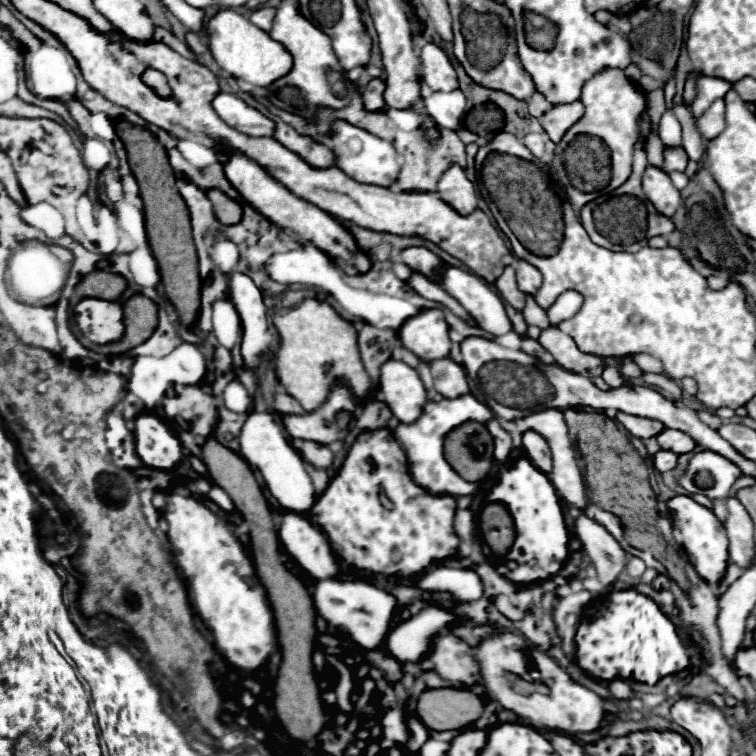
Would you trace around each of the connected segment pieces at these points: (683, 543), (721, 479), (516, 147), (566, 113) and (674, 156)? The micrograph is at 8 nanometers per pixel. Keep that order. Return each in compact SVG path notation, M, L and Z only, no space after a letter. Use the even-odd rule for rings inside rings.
M673 496L669 502L667 502L667 508L669 508L669 520L673 524L673 534L675 534L675 540L683 552L683 556L693 564L693 568L697 570L697 574L713 584L713 582L719 582L727 570L727 534L725 534L725 528L723 524L717 520L717 516L697 504L691 496Z
M711 450L707 452L699 452L691 458L689 468L685 470L685 476L679 480L679 484L689 492L689 494L707 494L709 498L717 500L717 498L725 498L729 494L729 488L735 484L737 478L741 478L743 472L737 468L737 464L729 462L727 458L723 458L721 454L715 454ZM707 470L713 476L713 486L711 488L699 488L695 484L697 472Z
M499 132L487 146L483 146L477 154L477 164L483 164L485 158L491 152L501 152L501 154L511 154L511 156L519 156L523 160L535 160L535 156L509 132Z
M575 100L573 104L557 104L551 106L549 112L545 112L545 116L541 116L541 126L545 128L545 132L549 134L549 138L557 144L563 134L583 116L583 104L579 100Z
M665 146L663 148L663 164L661 168L665 172L685 172L687 168L687 152L683 146Z

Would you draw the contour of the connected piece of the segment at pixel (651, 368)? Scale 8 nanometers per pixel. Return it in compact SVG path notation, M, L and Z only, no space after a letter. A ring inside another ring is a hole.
M635 354L635 356L633 356L633 360L635 360L635 364L637 364L643 372L657 372L657 374L661 374L661 372L663 372L661 362L659 362L657 358L649 356L649 354Z

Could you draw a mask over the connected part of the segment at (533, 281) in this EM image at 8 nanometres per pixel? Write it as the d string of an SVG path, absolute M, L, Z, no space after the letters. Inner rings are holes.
M515 258L511 266L517 272L517 286L527 294L535 294L543 282L541 272L533 264L529 264L527 260L521 260L521 258Z

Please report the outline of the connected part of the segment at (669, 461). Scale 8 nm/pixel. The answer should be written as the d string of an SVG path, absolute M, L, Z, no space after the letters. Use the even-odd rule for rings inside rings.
M661 450L655 454L655 468L659 472L669 472L677 468L677 454L669 452L669 450Z

